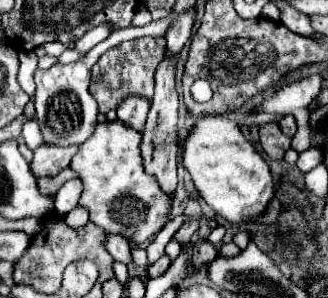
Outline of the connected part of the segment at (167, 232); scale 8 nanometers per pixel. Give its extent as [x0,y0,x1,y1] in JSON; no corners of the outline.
[146,214,185,265]

